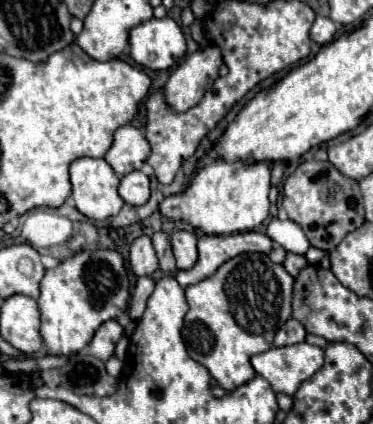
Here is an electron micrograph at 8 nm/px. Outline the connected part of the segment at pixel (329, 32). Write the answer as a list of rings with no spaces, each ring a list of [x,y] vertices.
[[[316,17],[312,29],[310,29],[310,39],[324,45],[324,43],[330,43],[334,39],[334,33],[336,33],[336,25],[332,19],[328,17]]]

